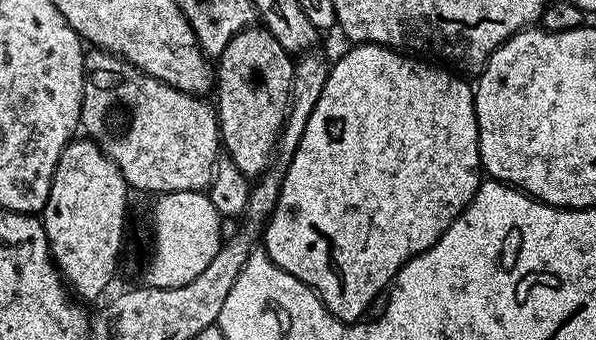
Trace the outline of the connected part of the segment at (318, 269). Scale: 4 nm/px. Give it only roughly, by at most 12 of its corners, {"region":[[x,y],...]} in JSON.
{"region":[[328,70],[263,251],[356,322],[482,183],[473,85]]}

